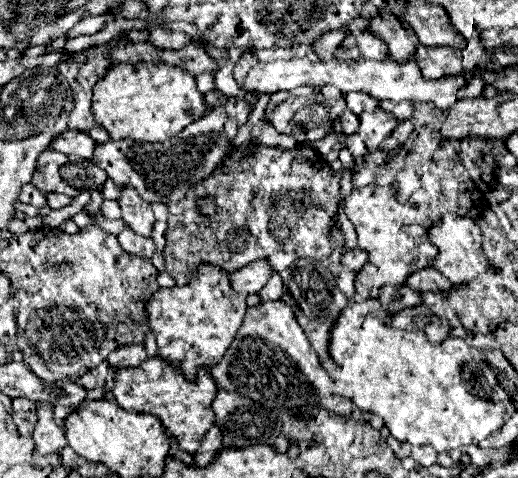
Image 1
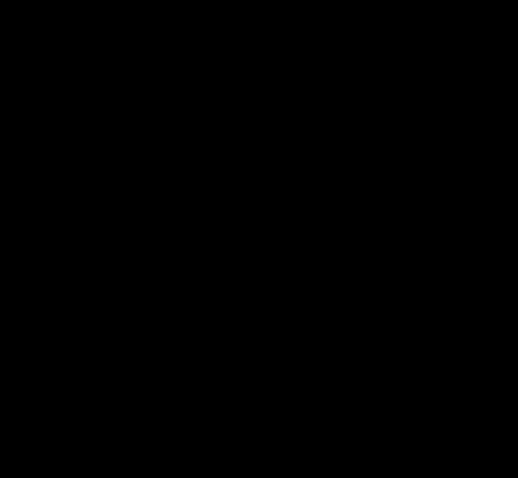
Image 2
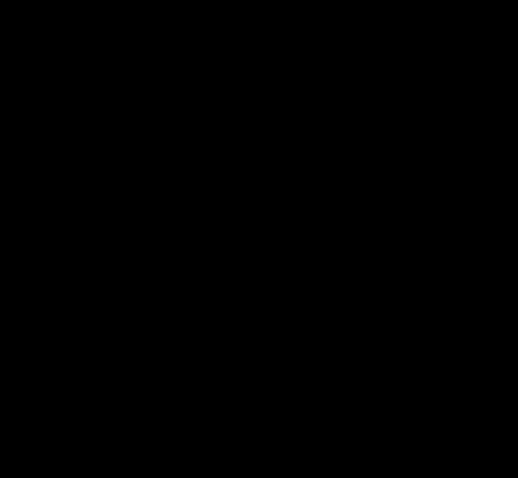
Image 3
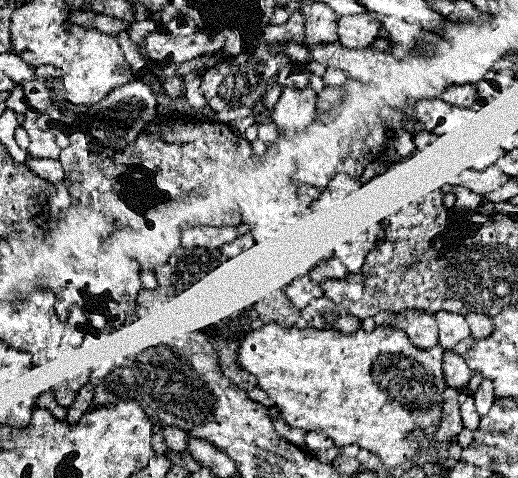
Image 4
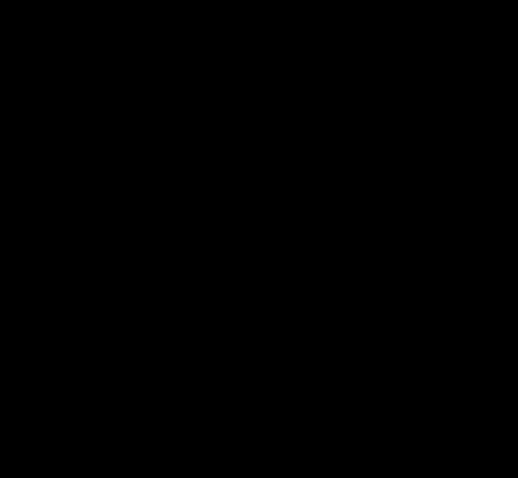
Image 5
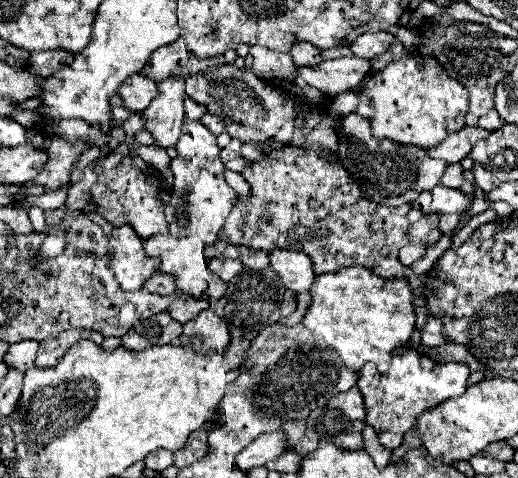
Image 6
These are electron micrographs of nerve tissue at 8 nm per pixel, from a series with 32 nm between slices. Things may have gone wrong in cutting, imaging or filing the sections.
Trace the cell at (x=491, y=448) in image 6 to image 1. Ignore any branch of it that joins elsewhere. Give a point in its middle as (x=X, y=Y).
(x=71, y=459)

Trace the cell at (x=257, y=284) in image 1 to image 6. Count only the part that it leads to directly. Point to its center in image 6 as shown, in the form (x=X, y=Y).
(x=296, y=269)

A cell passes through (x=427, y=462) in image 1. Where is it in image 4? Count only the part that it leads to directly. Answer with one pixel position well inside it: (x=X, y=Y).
(x=316, y=440)

